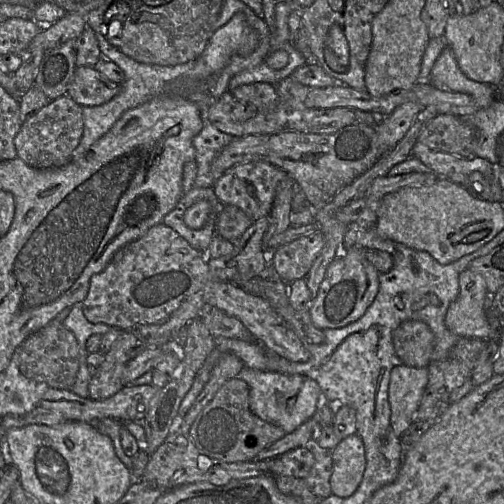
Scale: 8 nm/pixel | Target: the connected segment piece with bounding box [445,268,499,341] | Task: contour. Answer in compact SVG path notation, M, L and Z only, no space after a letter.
M467 268L459 275L459 286L459 294L445 316L447 328L460 337L499 341L499 330L489 322L485 311L489 293L484 277Z

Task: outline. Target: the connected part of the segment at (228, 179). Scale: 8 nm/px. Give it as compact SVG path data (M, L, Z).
M264 161L242 163L226 170L212 189L217 199L225 205L240 208L254 222L270 214L278 182L286 173Z

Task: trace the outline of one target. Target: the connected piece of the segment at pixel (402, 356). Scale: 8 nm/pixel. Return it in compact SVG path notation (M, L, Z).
M407 320L392 332L396 355L403 364L427 367L435 346L435 336L423 321Z

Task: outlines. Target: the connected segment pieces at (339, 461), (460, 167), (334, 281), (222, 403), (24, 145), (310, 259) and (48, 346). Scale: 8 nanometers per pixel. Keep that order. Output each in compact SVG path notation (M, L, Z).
M358 434L350 435L342 439L331 452L331 492L338 497L349 497L359 487L366 468L363 440Z
M418 142L413 146L412 156L427 165L439 177L448 178L464 188L467 188L467 179L472 172L479 171L485 175L495 172L495 166L484 158L457 156L430 149Z
M344 249L328 266L317 295L311 300L309 314L315 327L325 330L344 327L358 320L371 305L379 290L379 271L367 260L366 249Z
M237 377L227 380L202 409L189 428L189 435L203 454L224 462L251 461L286 432L255 415L249 406L249 386Z
M62 95L24 121L14 138L17 157L38 169L59 168L72 159L83 133L82 107L69 95Z
M316 231L276 248L269 256L275 276L288 284L304 278L324 244L323 234Z
M52 319L21 343L20 372L28 379L45 382L52 389L70 390L79 370L79 345L63 322Z

